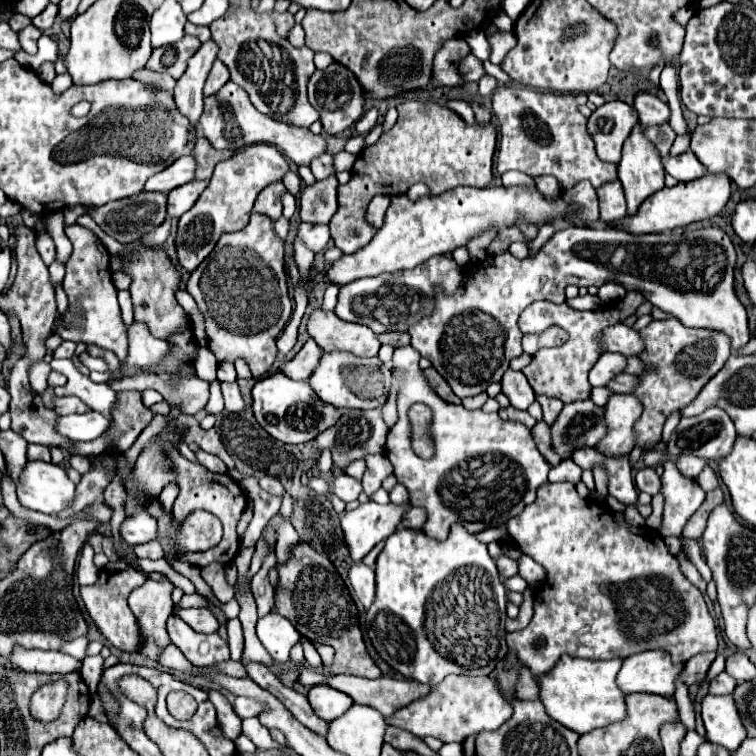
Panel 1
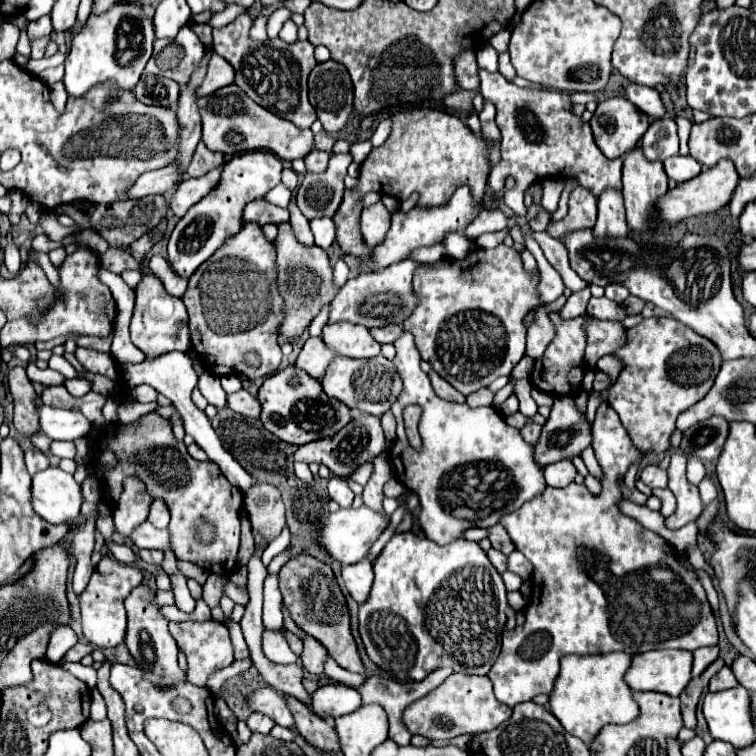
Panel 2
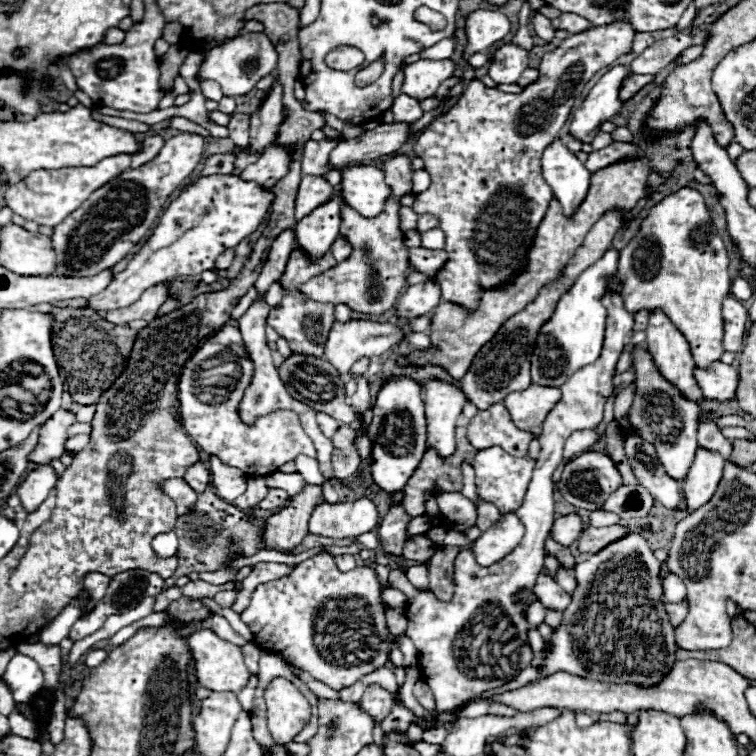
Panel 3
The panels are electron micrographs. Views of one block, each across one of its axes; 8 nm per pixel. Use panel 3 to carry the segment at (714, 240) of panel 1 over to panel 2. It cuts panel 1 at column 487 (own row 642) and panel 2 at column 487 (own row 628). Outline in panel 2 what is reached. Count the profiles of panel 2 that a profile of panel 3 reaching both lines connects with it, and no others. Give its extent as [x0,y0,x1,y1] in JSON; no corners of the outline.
[404,244,542,396]

